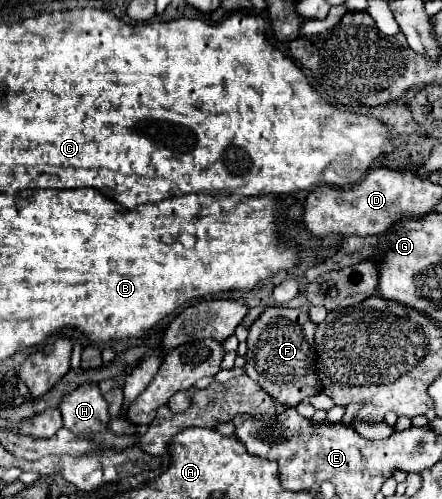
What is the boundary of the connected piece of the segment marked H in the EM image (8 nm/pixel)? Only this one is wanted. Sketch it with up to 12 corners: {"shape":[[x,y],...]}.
{"shape":[[82,383],[58,405],[74,433],[108,429],[108,403],[96,383]]}

